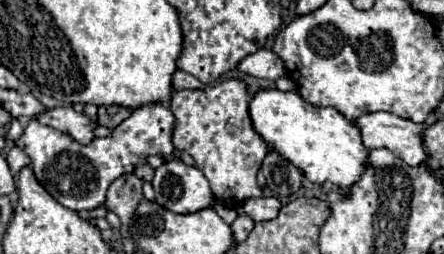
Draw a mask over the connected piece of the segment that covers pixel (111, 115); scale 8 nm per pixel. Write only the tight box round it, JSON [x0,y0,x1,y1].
[98,105,132,129]

